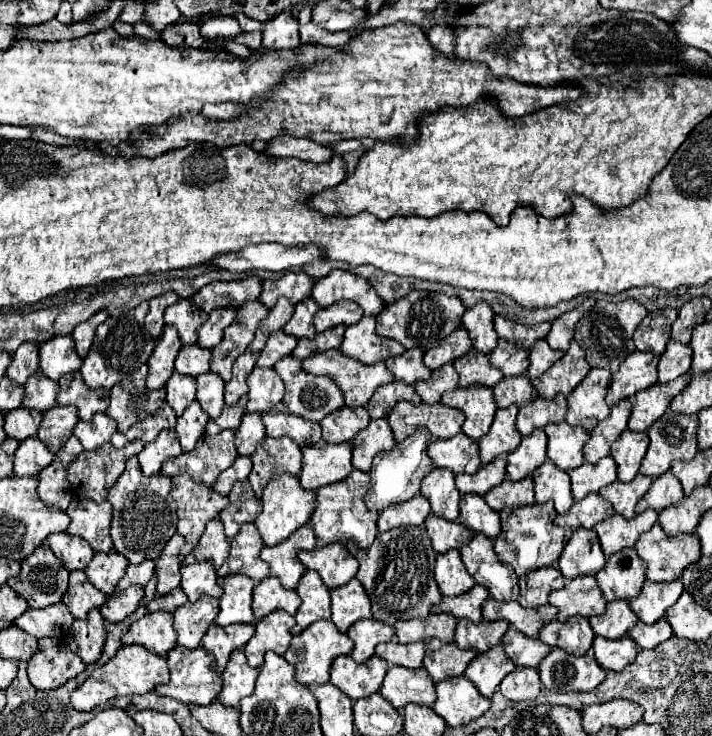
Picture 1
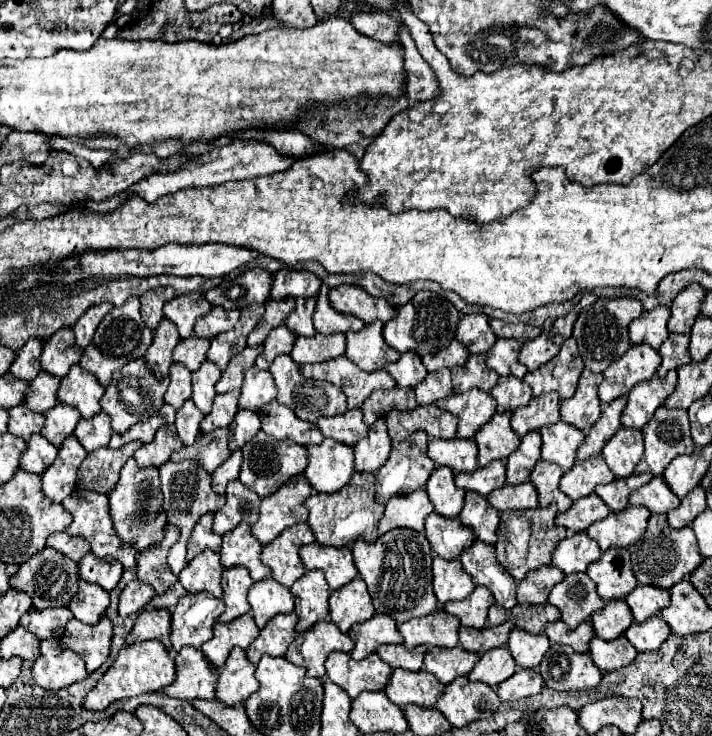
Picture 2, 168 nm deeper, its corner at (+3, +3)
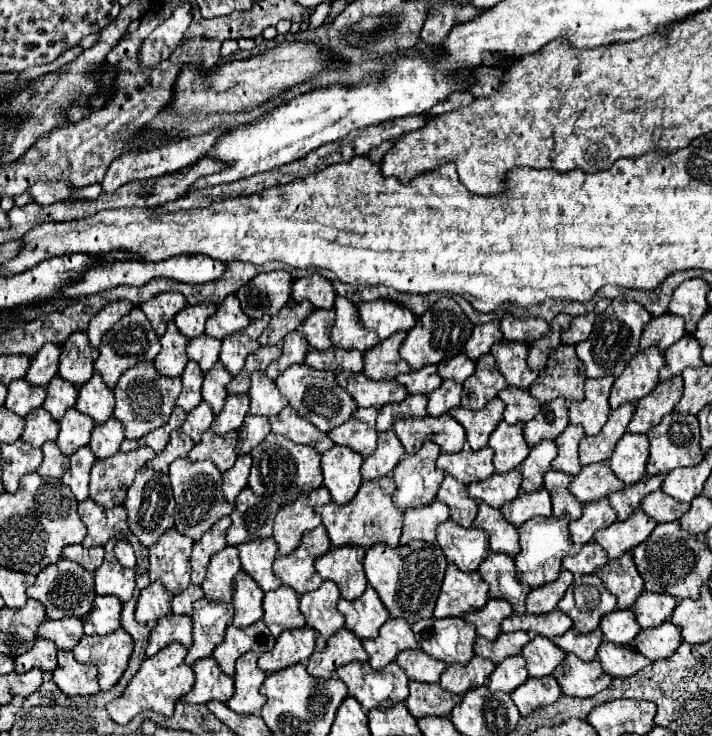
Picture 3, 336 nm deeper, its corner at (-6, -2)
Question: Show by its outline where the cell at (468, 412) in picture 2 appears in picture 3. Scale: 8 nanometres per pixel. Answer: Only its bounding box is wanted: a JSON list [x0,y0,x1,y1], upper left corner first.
[448,397,504,451]

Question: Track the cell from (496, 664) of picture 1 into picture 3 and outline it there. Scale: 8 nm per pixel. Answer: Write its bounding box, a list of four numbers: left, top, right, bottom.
[488,655,528,693]

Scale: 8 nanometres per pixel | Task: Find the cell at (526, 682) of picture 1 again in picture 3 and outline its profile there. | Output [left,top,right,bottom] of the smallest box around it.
[512,675,560,715]

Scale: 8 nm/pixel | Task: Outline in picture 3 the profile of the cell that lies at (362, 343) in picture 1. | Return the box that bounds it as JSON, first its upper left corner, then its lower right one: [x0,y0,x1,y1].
[364,331,410,381]

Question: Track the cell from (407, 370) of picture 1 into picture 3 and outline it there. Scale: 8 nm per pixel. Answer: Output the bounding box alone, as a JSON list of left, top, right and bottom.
[396,365,442,395]

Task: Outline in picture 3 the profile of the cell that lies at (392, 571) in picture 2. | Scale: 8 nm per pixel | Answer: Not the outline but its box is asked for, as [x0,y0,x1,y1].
[364,541,446,625]

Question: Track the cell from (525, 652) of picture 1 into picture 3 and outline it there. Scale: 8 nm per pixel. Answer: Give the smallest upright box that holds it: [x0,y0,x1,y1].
[520,635,564,677]

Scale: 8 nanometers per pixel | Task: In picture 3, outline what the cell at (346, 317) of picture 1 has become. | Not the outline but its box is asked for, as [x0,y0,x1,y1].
[330,295,380,351]

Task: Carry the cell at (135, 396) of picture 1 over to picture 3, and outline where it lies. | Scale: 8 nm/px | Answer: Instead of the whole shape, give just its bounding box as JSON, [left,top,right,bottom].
[114,361,182,439]

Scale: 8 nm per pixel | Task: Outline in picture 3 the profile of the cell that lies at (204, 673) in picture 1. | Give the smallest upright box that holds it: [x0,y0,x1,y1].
[182,657,234,703]

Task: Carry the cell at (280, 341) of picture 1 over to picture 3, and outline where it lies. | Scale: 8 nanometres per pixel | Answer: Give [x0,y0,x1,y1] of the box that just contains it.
[266,331,308,381]

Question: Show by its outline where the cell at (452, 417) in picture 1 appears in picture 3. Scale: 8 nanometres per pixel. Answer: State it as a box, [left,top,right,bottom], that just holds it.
[394,415,466,453]

